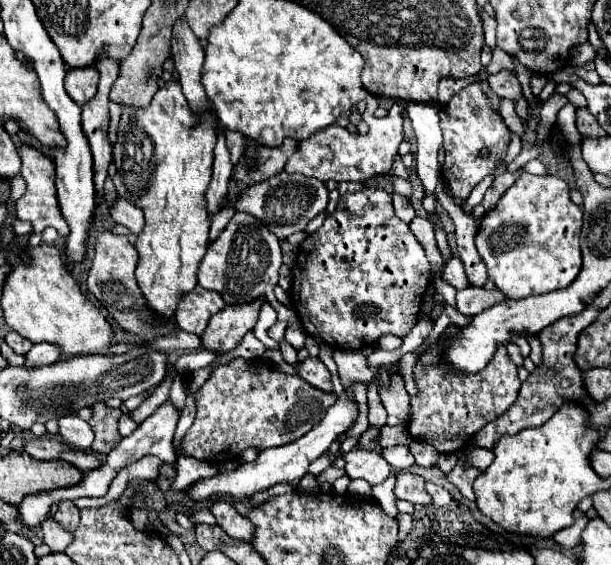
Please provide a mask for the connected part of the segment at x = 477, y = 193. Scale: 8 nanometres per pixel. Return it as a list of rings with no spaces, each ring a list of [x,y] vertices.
[[[490,173],[490,177],[484,177],[484,179],[482,179],[474,189],[472,189],[470,197],[468,197],[468,199],[466,199],[466,203],[464,203],[464,211],[466,211],[466,213],[470,213],[474,205],[482,203],[484,193],[486,193],[486,189],[492,185],[492,181],[494,181],[494,173]]]

